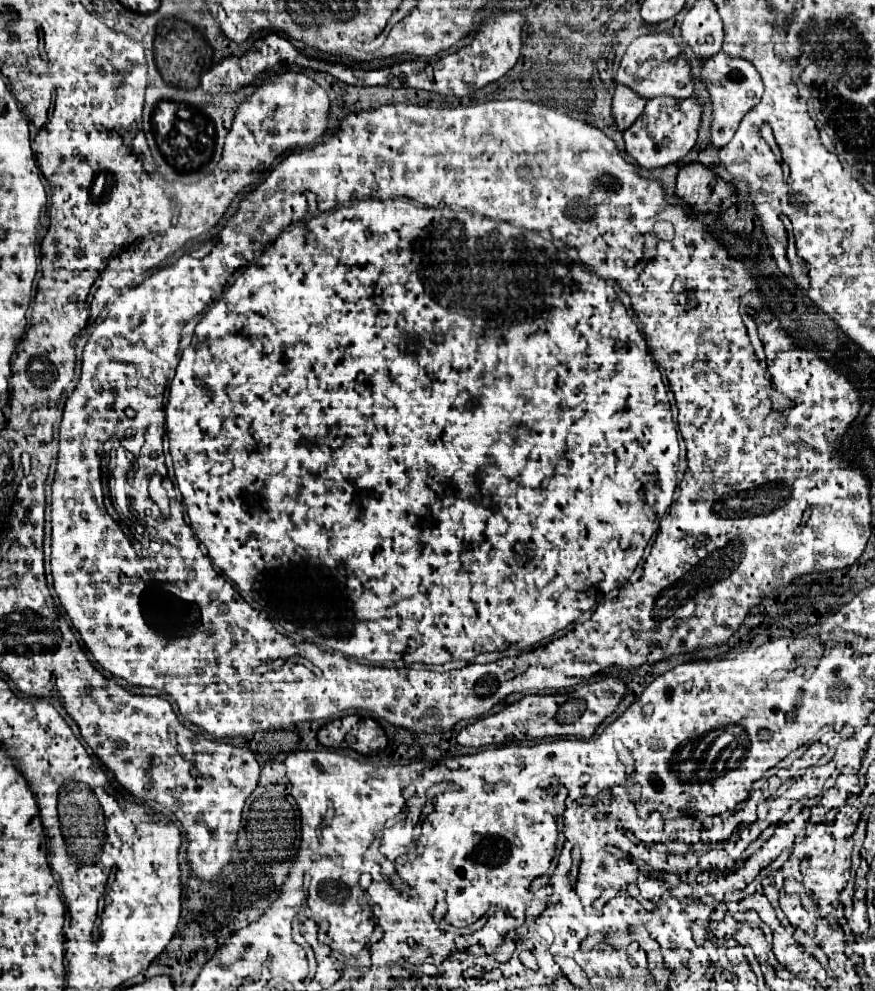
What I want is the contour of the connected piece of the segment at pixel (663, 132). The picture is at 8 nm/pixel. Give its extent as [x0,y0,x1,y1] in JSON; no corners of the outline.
[624,97,702,169]

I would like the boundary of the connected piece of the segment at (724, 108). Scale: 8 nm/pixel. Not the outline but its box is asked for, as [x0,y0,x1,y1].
[702,51,764,149]

